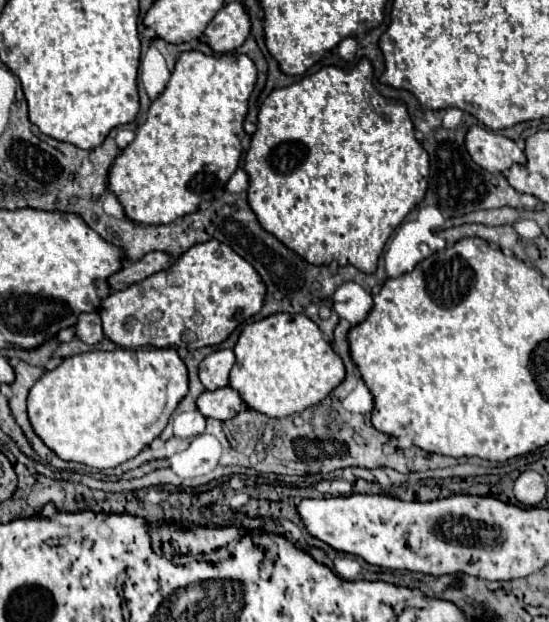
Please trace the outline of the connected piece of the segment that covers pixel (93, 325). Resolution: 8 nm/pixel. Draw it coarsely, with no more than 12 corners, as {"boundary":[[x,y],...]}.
{"boundary":[[95,311],[81,313],[75,337],[87,345],[103,341]]}

